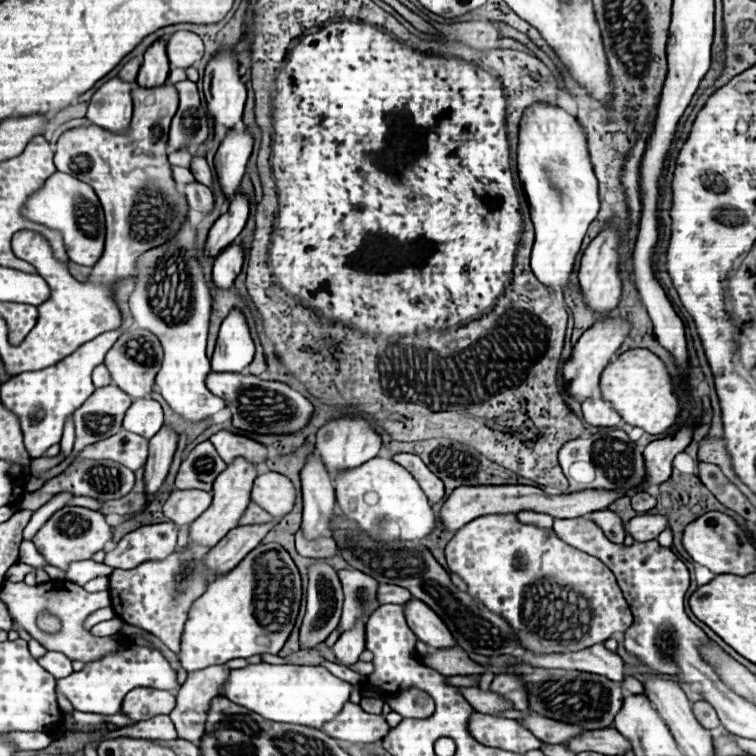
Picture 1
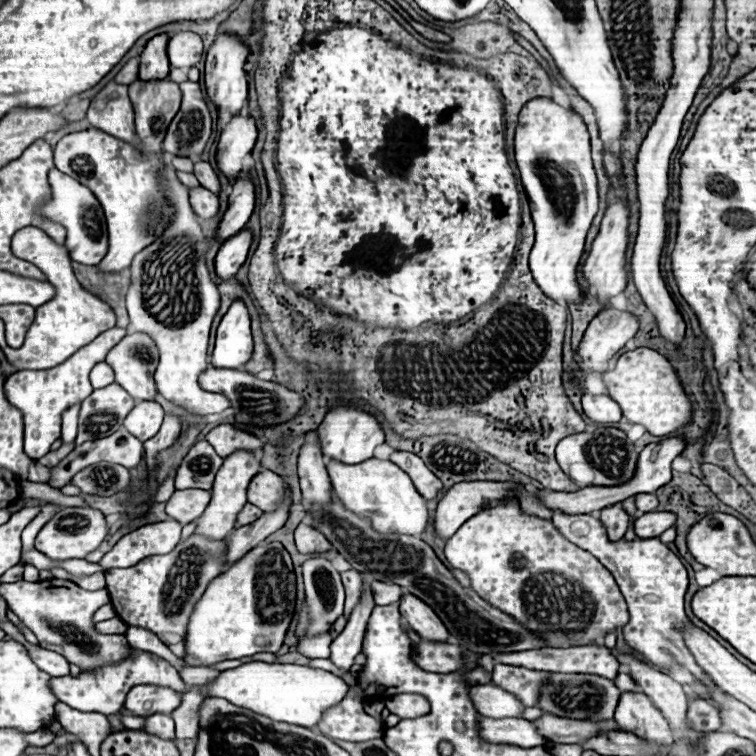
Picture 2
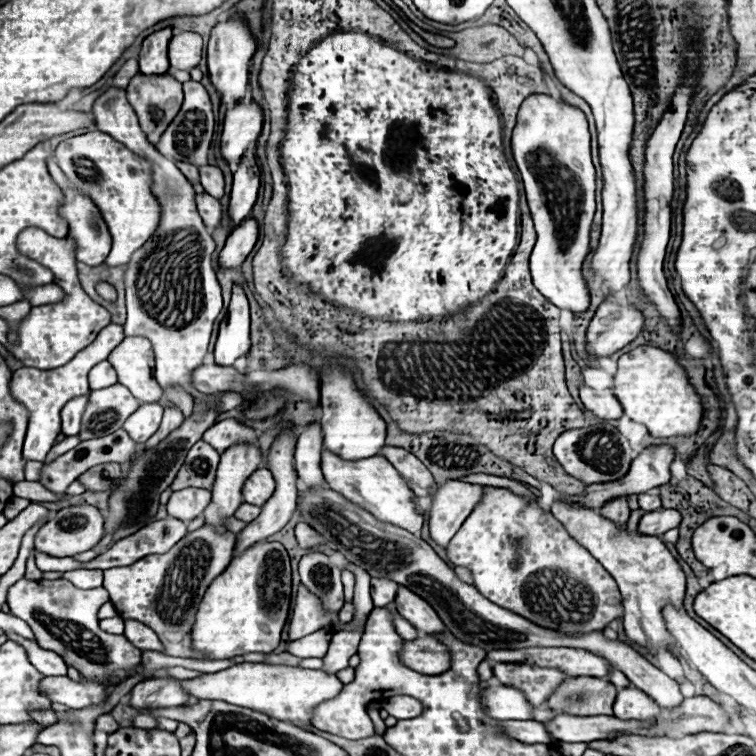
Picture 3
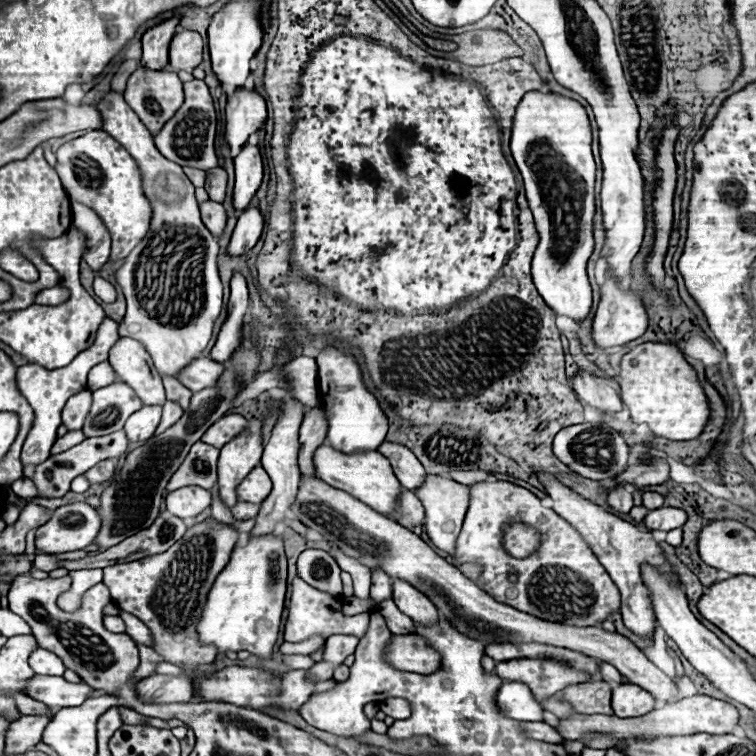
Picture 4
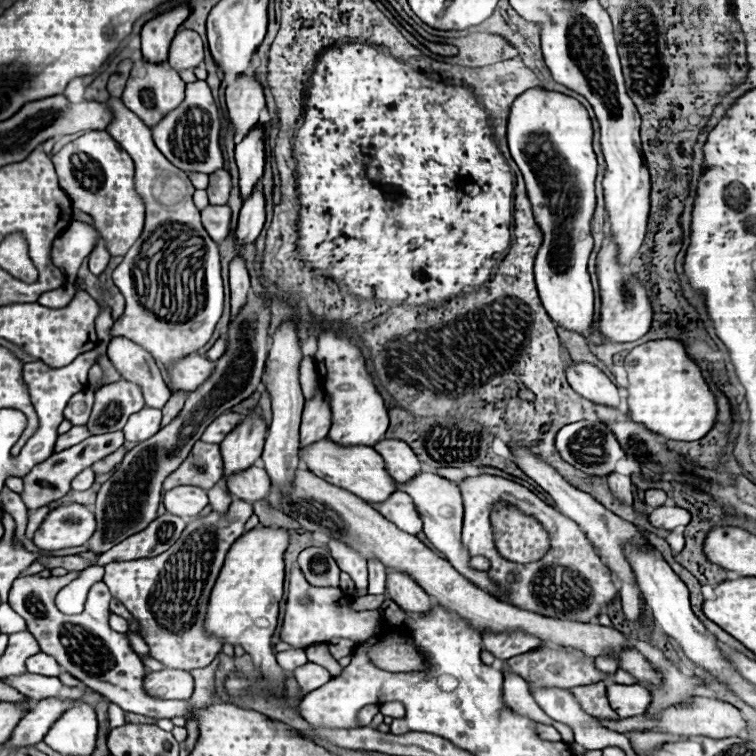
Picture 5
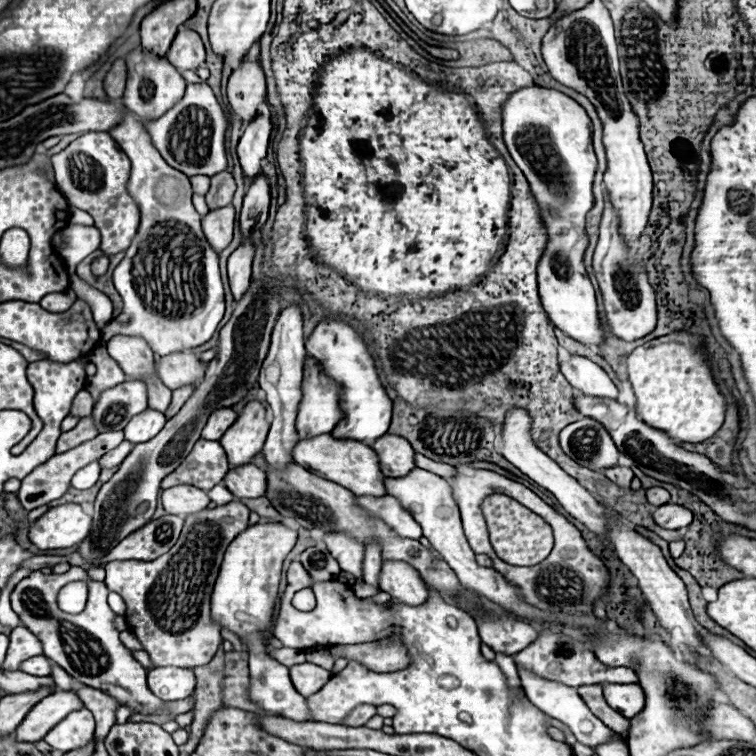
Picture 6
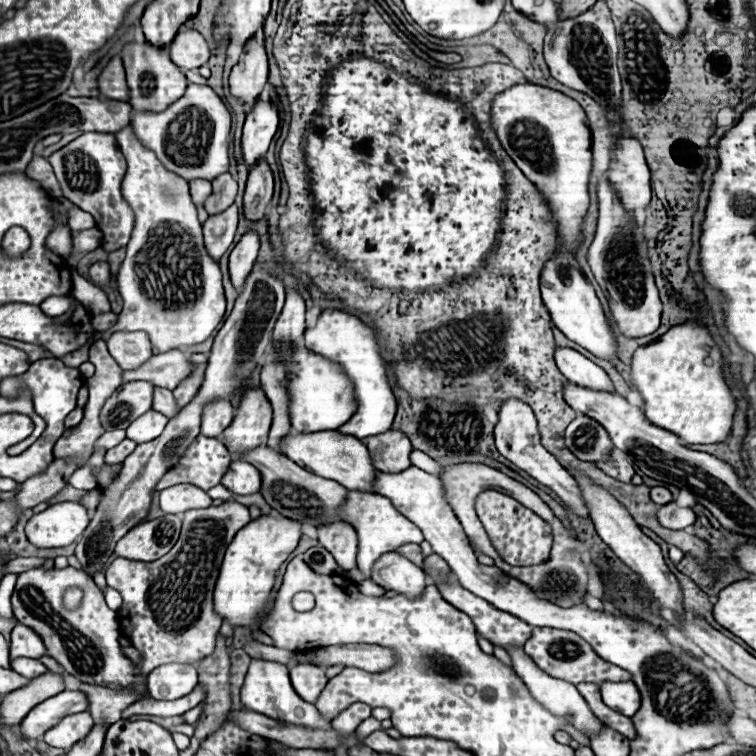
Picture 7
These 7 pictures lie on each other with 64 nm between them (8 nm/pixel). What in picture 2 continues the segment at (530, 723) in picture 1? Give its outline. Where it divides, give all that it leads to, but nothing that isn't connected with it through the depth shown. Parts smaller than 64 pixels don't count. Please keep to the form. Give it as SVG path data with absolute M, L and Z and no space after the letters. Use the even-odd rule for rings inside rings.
M544 714L542 718L534 720L536 728L544 738L548 738L552 744L578 744L584 740L590 740L602 732L616 732L620 730L616 720L566 720L562 716L550 716Z

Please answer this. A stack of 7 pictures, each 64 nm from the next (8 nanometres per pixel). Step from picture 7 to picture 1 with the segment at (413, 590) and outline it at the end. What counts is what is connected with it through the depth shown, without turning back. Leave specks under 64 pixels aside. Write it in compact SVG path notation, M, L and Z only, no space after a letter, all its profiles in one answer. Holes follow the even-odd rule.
M410 600L404 604L404 616L412 632L418 636L418 640L426 642L428 646L434 648L448 648L454 646L454 638L450 636L450 630L442 620L434 614L434 610L426 608L420 600Z

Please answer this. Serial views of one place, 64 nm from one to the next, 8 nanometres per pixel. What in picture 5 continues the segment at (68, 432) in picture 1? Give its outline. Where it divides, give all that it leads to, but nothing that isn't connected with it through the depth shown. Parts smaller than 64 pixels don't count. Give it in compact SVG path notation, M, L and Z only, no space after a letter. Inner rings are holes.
M81 390L76 396L70 398L70 404L66 406L66 412L64 412L66 420L70 420L74 426L86 424L92 412L92 404L94 404L94 392Z

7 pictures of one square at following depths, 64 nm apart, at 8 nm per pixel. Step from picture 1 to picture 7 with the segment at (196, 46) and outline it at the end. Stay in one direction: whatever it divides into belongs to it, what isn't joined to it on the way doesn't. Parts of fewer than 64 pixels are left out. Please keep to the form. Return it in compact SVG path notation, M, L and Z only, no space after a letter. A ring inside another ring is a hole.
M186 30L186 32L178 32L176 38L172 40L170 58L182 70L192 70L192 68L200 68L208 62L210 48L200 32Z

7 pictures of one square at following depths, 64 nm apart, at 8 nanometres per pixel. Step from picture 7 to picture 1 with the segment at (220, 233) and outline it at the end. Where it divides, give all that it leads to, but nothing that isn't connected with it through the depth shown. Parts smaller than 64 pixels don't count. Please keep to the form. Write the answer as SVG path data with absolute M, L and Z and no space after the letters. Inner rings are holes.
M186 184L184 188L186 192L186 198L188 198L188 206L196 212L202 212L202 214L208 214L214 210L214 194L210 188L206 188L204 184Z

